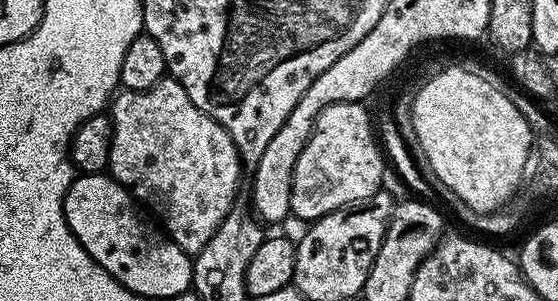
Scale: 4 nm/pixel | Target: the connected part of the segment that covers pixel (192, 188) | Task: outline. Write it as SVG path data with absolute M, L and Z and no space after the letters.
M168 76L160 78L150 90L122 89L112 99L112 110L113 137L109 139L108 173L142 207L150 206L157 213L158 220L165 225L164 233L172 242L196 256L235 206L233 197L237 194L243 167L231 136L227 136L211 116L199 112L199 108L191 104L187 92L183 92L183 84Z

